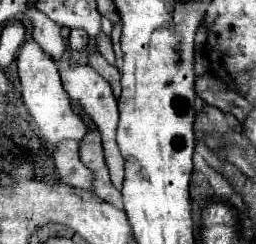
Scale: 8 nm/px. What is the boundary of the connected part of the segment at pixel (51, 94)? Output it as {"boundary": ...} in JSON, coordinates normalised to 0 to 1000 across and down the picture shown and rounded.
{"boundary":[[[109,160],[78,217],[70,217],[70,307],[78,307],[78,373],[86,373],[86,414],[125,480],[125,496],[141,504],[141,520],[156,529],[164,561],[211,594],[242,570],[320,570],[336,545],[336,520],[320,504],[320,488],[281,455],[266,389],[242,357],[234,332],[234,299],[227,275],[211,258],[211,242],[180,234],[180,217],[164,217],[164,201],[148,193],[141,168]]]}

